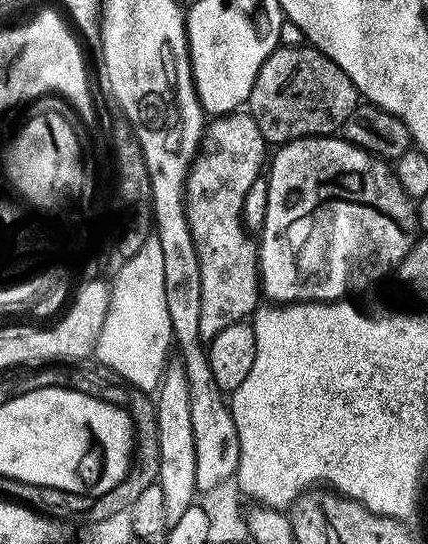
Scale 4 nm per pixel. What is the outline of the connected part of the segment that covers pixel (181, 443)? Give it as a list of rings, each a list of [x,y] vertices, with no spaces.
[[[178,356],[168,359],[157,393],[157,440],[159,442],[159,477],[163,490],[163,504],[169,510],[182,510],[194,505],[197,496],[196,446],[190,414],[189,386],[182,360]]]

